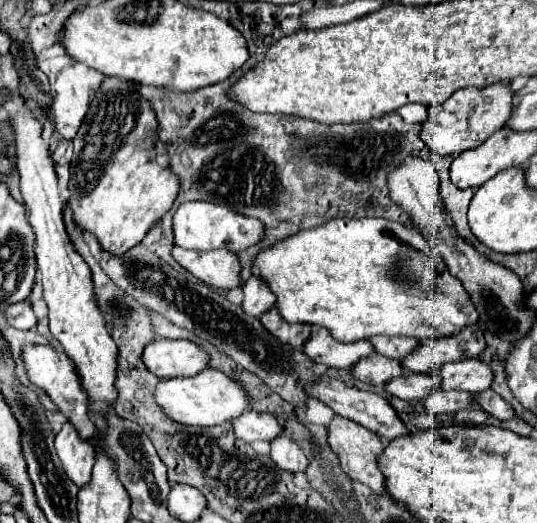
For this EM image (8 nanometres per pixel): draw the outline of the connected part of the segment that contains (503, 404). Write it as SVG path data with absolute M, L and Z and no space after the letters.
M493 389L477 393L475 397L479 397L479 407L483 411L487 411L489 415L493 415L497 419L513 419L515 417L513 407L501 395L497 395Z

